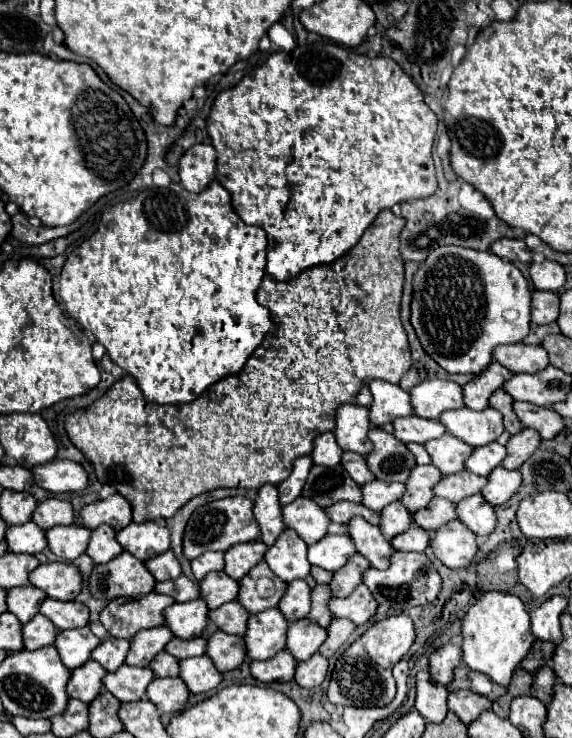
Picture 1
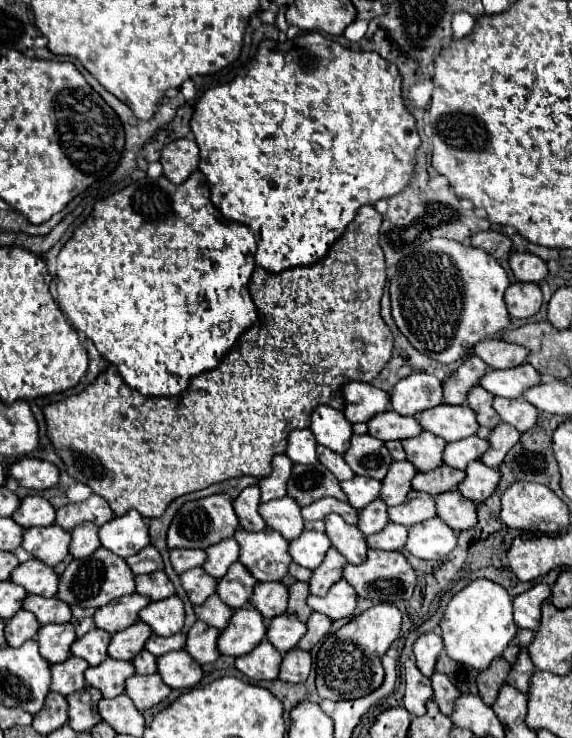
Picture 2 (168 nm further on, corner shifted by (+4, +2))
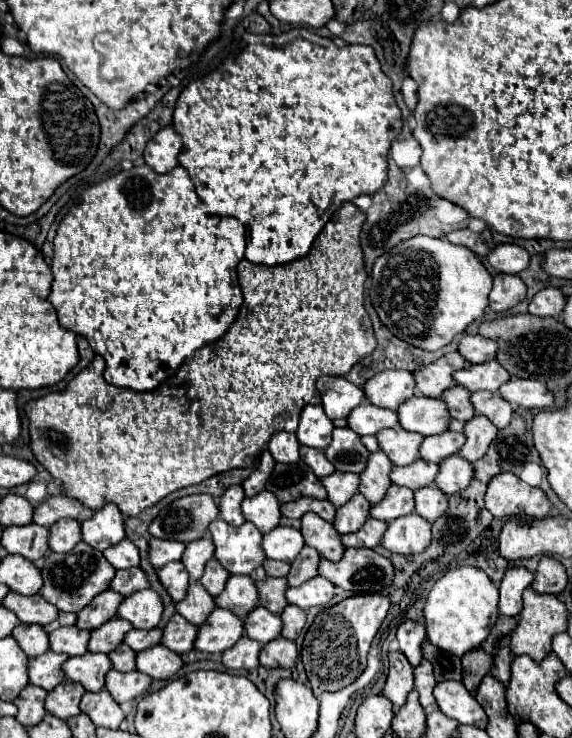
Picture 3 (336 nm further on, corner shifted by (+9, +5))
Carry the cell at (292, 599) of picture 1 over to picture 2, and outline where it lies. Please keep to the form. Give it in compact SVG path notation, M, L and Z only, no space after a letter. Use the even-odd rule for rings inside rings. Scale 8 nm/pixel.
M259 582L249 604L259 608L265 620L273 620L275 616L287 612L289 590L281 582Z

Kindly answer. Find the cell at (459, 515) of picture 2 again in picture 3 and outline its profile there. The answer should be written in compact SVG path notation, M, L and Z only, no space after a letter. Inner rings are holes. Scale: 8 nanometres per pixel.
M422 487L414 491L414 511L426 521L434 521L446 513L446 495L438 487Z

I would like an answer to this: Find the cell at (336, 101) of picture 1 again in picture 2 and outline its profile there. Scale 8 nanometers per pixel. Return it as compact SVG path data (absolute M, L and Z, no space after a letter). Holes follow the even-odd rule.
M319 32L299 34L295 40L287 40L287 42L277 42L277 40L261 42L255 58L251 60L245 72L241 72L235 80L231 80L225 86L207 90L199 98L191 118L191 130L201 150L199 170L205 174L211 186L213 204L225 218L241 222L253 230L257 238L255 262L267 272L283 272L293 266L311 266L319 262L327 254L327 250L335 244L335 240L347 230L347 226L355 218L355 212L361 206L375 204L377 200L383 200L383 198L391 198L409 186L413 178L411 174L415 174L415 166L417 166L415 152L421 146L421 138L417 134L417 120L407 110L407 104L401 94L401 74L397 66L381 58L377 52L363 52L363 50L355 52L355 50L343 48L339 42L327 40Z

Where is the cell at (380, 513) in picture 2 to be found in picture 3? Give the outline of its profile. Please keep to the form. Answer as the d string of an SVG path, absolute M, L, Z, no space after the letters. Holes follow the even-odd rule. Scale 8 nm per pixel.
M354 493L346 505L336 509L336 517L332 523L334 529L340 535L358 531L358 527L362 527L362 521L368 519L368 509L370 509L370 503L364 499L364 495Z

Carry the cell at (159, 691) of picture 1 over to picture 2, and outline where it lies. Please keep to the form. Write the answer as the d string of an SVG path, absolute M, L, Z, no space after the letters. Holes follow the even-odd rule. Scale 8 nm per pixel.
M151 674L151 676L131 676L127 680L127 696L135 702L135 706L145 712L153 706L157 706L159 702L163 702L169 694L171 688L163 682L163 678L159 674Z

